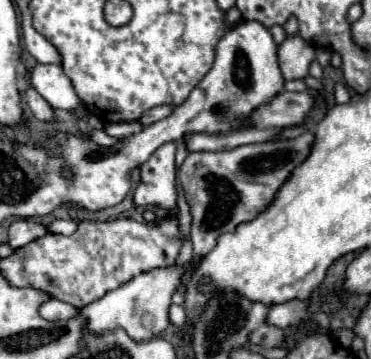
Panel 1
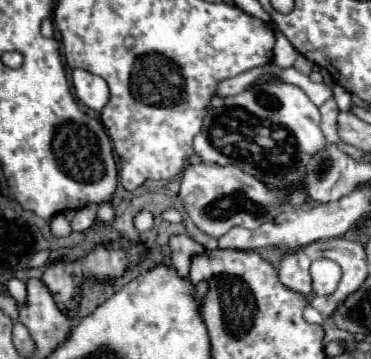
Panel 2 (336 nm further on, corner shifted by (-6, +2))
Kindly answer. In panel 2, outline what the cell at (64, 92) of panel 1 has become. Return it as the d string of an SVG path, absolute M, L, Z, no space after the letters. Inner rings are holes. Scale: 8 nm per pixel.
M74 69L72 83L74 83L78 99L86 107L90 107L94 111L104 109L104 105L110 99L110 89L108 89L108 85L106 85L106 81L102 77L92 75L92 73L84 71L84 69Z

